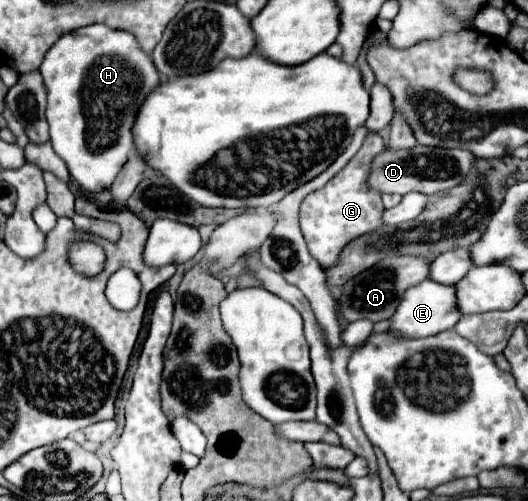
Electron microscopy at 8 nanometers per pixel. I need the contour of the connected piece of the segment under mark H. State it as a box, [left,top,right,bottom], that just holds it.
[39,23,159,193]

